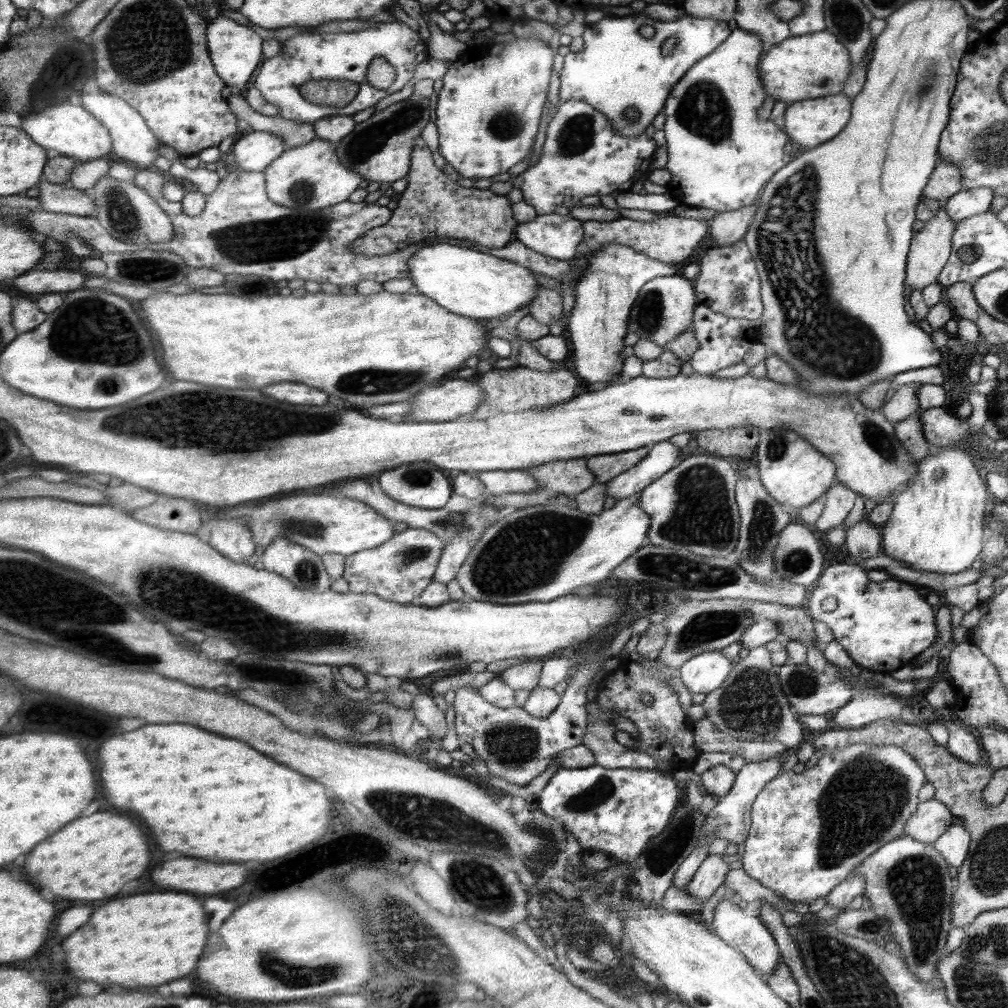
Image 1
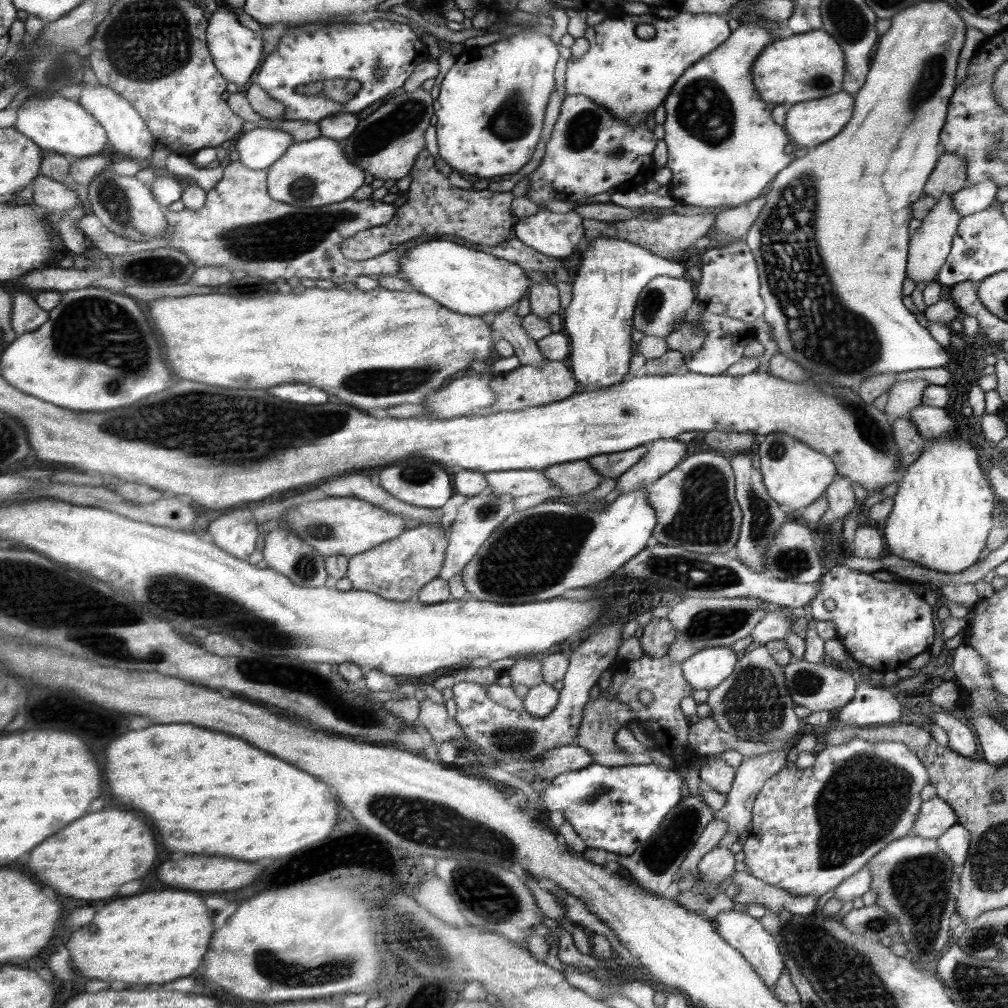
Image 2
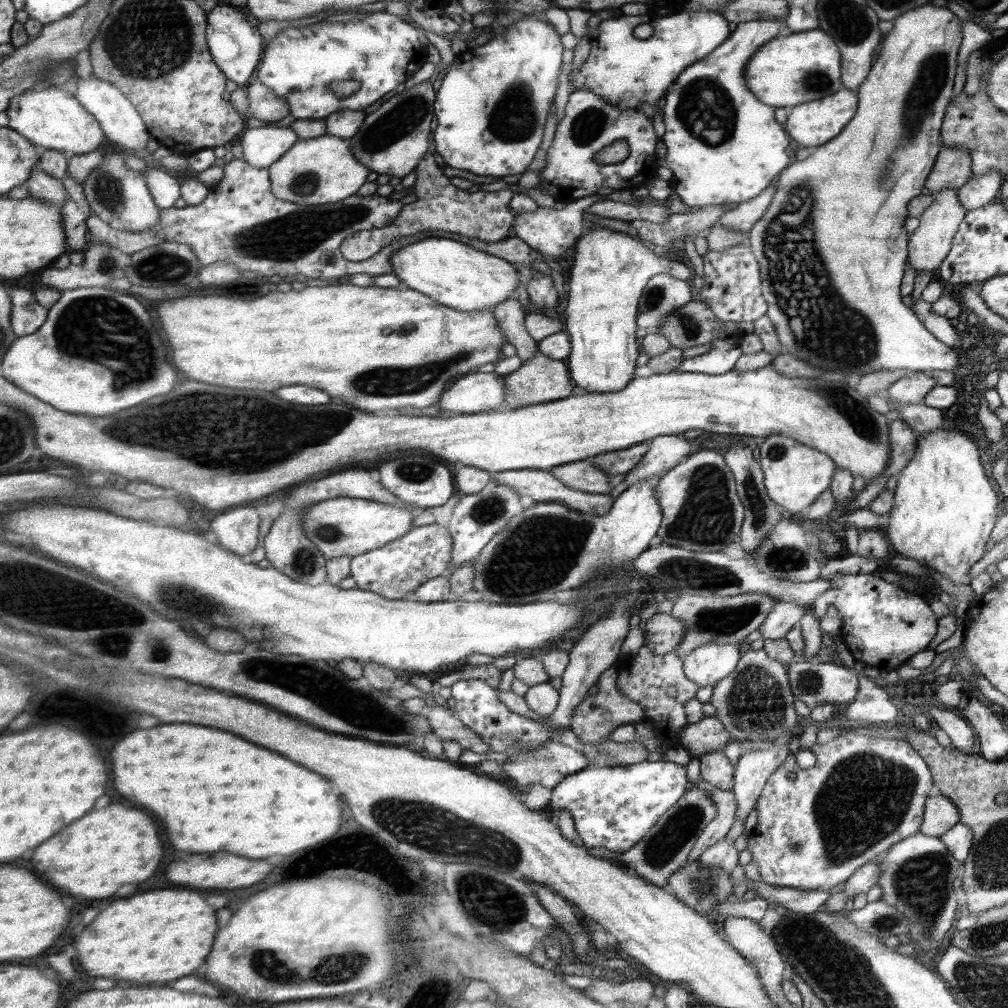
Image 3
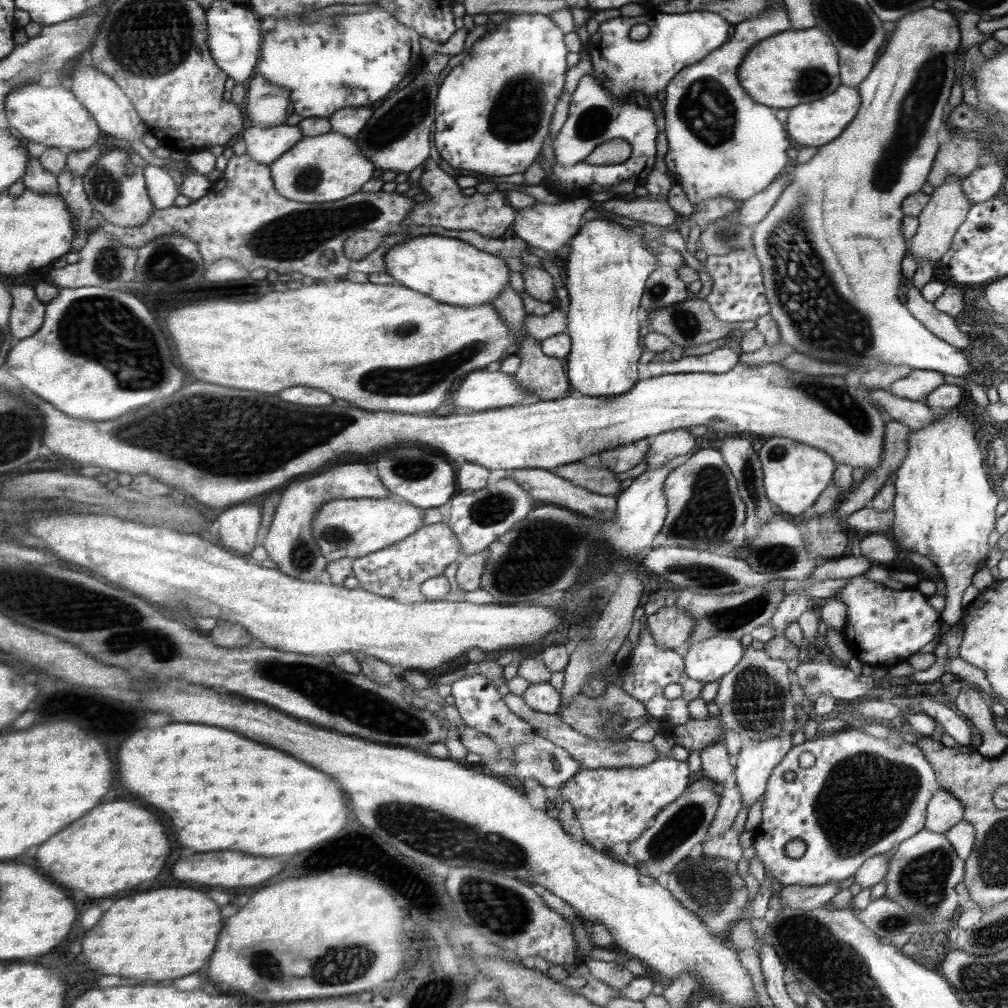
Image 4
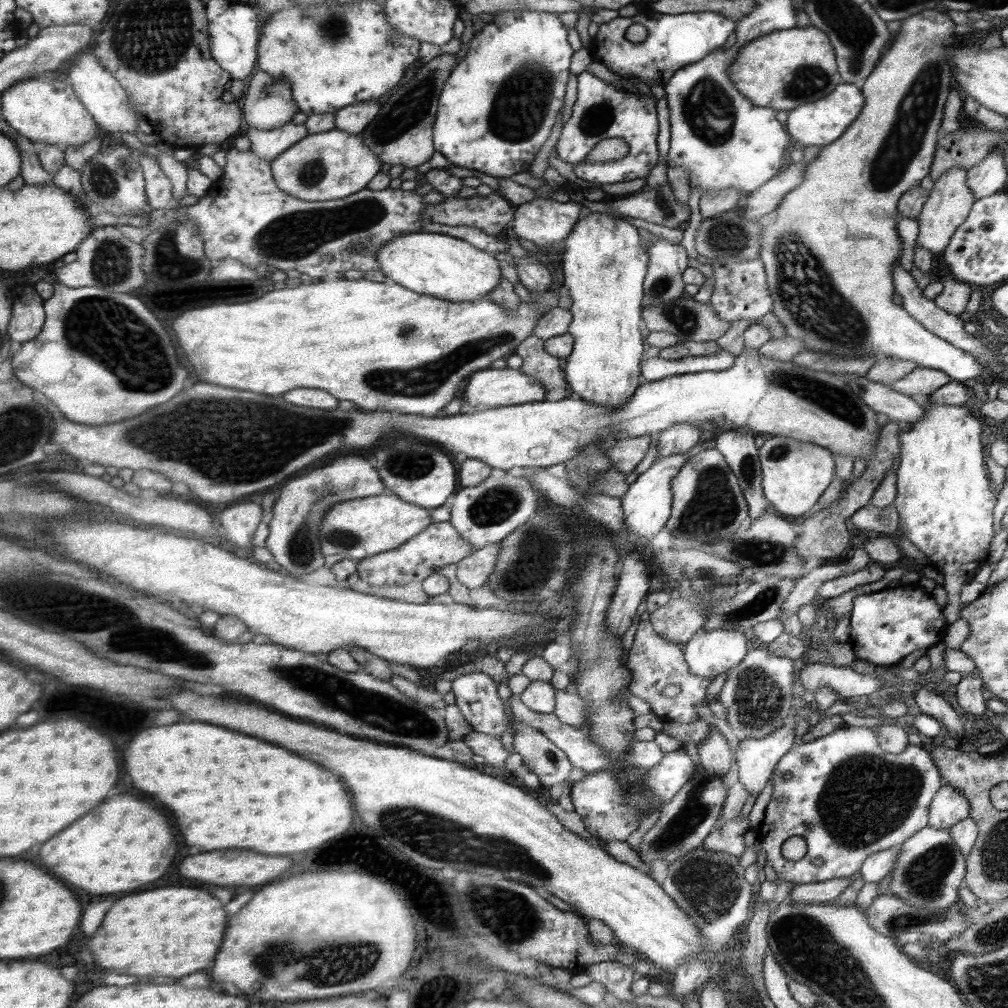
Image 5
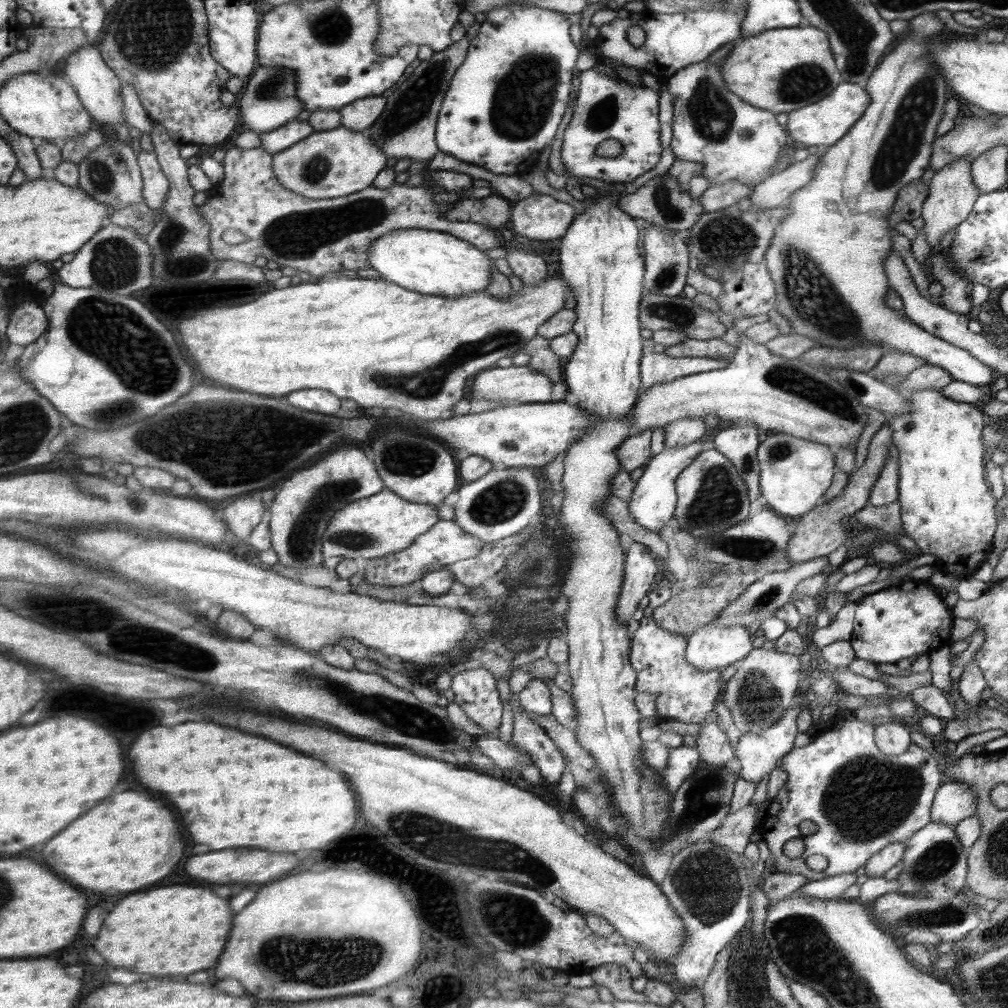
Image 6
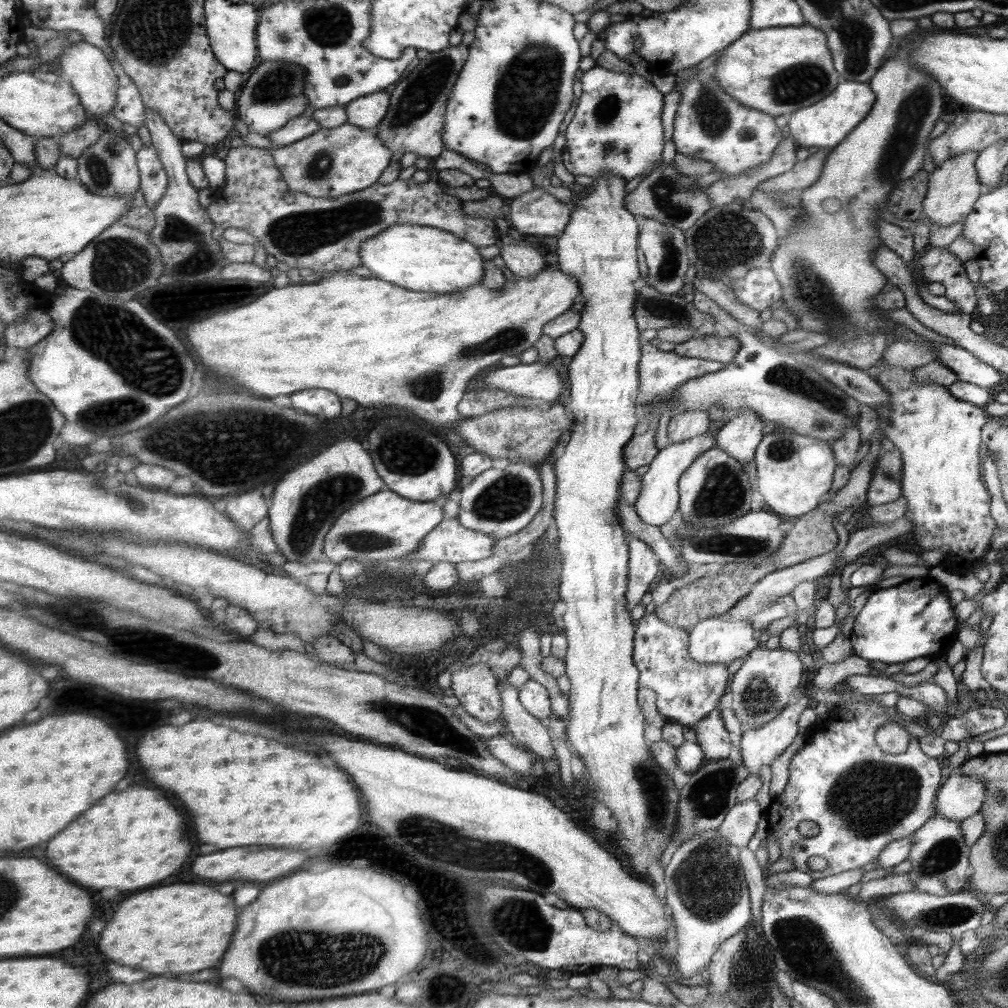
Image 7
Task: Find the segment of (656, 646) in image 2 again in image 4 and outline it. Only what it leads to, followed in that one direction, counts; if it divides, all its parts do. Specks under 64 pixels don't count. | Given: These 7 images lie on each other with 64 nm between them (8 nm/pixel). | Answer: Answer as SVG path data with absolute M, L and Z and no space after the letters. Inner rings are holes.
M676 605L661 607L647 616L647 627L662 649L683 651L694 630L694 617Z

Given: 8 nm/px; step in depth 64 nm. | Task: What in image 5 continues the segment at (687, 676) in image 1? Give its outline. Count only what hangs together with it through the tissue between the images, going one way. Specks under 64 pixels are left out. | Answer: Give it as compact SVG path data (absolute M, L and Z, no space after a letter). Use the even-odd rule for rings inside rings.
M700 629L684 645L685 659L690 673L713 680L722 672L740 665L751 644L744 632Z

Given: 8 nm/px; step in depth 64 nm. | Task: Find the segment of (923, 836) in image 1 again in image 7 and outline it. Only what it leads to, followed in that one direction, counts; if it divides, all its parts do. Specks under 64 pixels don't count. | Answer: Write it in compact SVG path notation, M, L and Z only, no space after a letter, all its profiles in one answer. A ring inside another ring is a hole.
M950 772L946 784L938 793L936 818L962 823L979 812L985 801L985 794L986 783L980 777Z

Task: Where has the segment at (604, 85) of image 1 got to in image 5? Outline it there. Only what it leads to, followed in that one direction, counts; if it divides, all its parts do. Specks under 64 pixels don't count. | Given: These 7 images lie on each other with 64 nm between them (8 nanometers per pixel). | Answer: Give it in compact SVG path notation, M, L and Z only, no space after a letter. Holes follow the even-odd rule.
M642 12L633 17L618 16L600 24L597 34L592 38L591 51L593 60L607 66L623 80L636 77L648 86L652 82L666 86L678 69L693 65L724 46L732 32L737 32L737 22L716 12L686 14ZM634 23L640 23L648 30L647 37L642 43L631 43L625 37L626 30Z

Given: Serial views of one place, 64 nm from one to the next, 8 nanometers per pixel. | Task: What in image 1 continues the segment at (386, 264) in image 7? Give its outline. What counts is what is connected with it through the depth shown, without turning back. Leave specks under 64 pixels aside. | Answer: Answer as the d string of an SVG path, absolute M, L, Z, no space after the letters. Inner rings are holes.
M452 244L424 246L410 257L408 268L409 278L418 293L434 299L454 314L477 321L504 320L516 310L533 304L536 297L536 278L532 271L470 247L461 248Z

